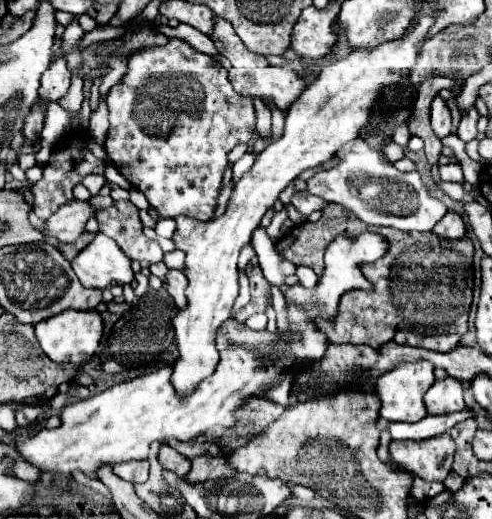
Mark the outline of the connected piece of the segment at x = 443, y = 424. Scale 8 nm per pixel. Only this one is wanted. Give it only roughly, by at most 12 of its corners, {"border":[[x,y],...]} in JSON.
{"border":[[428,415],[418,423],[390,423],[392,439],[420,441],[474,417]]}

